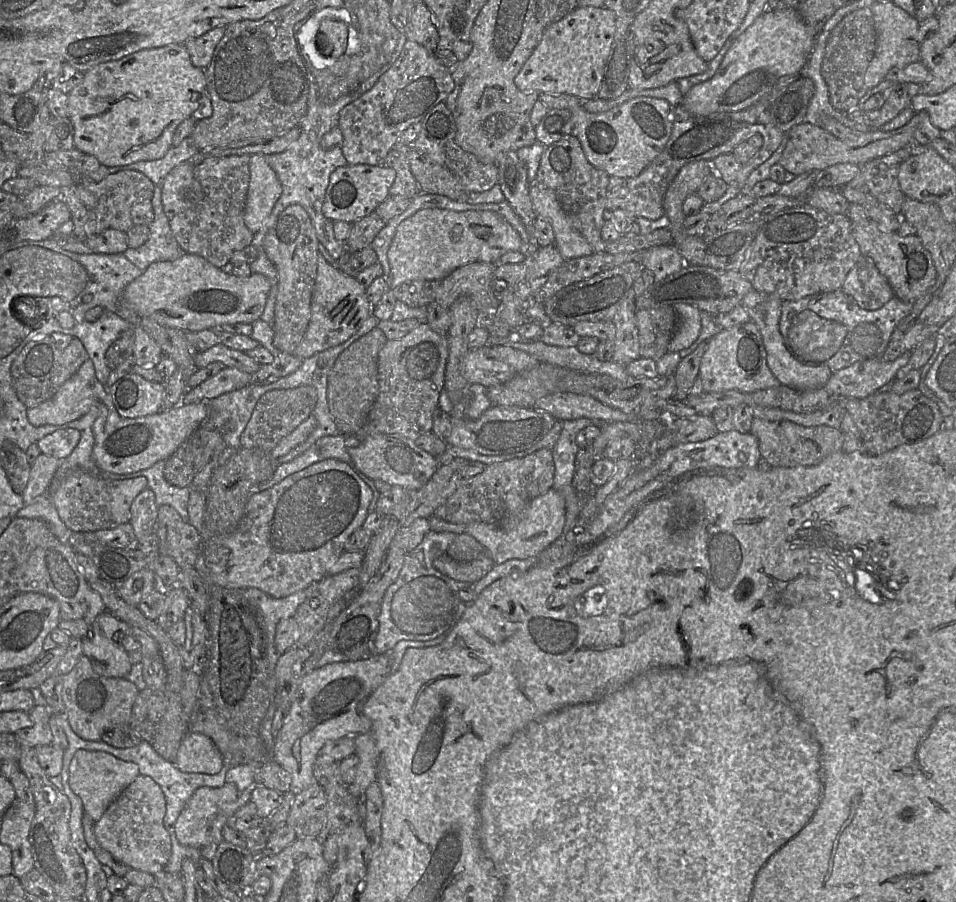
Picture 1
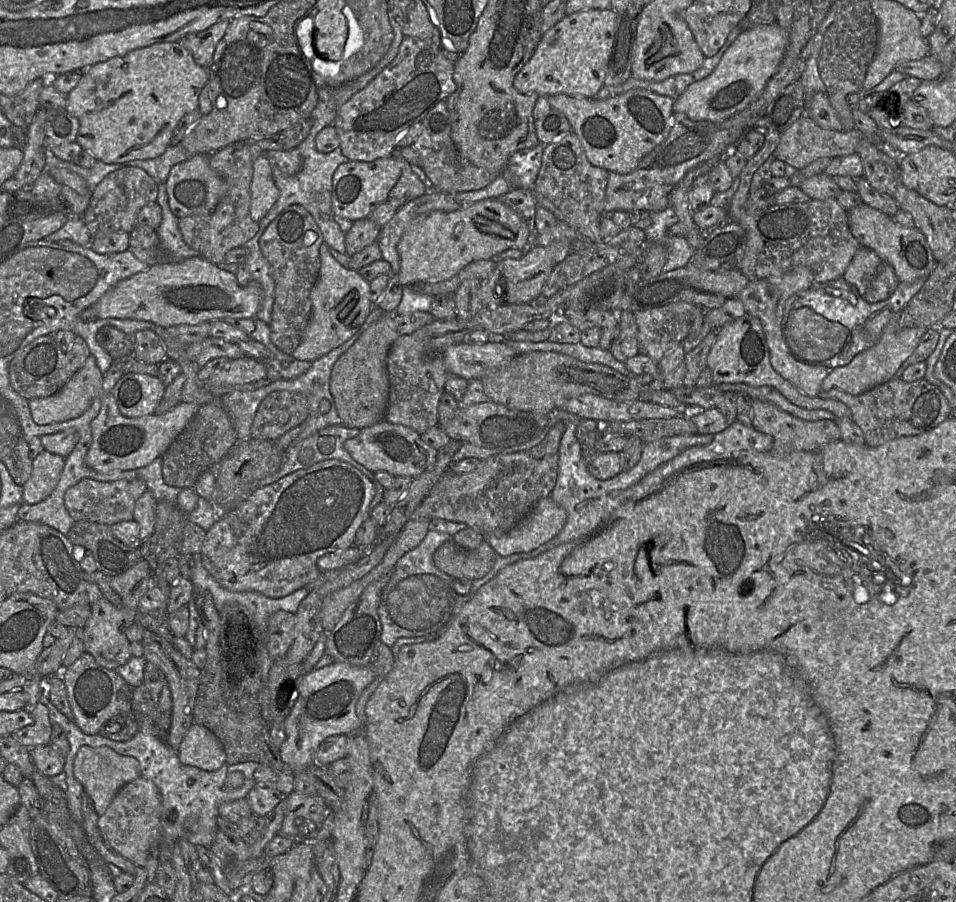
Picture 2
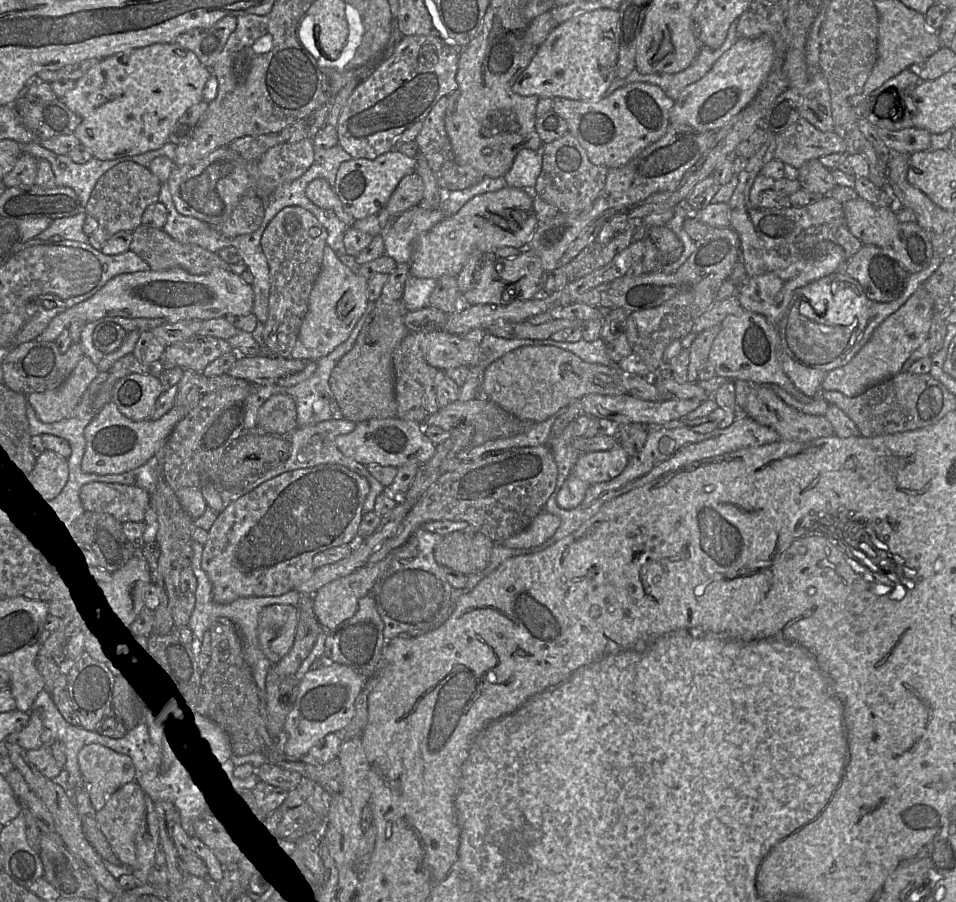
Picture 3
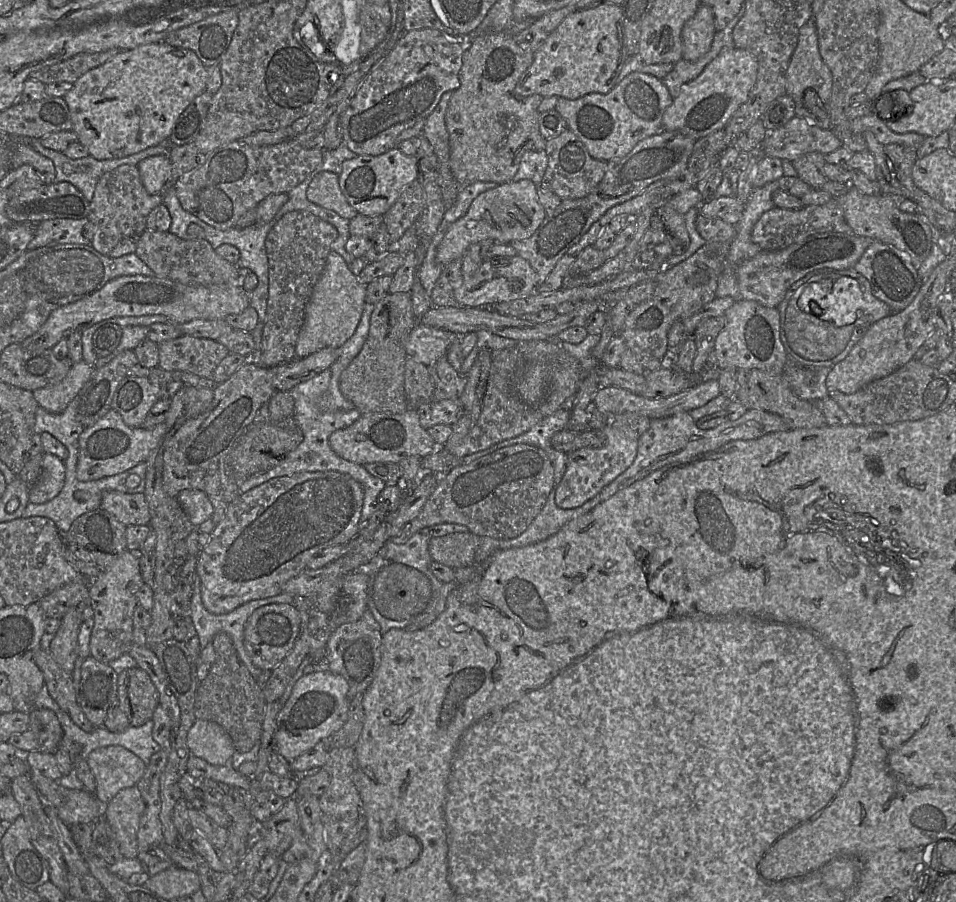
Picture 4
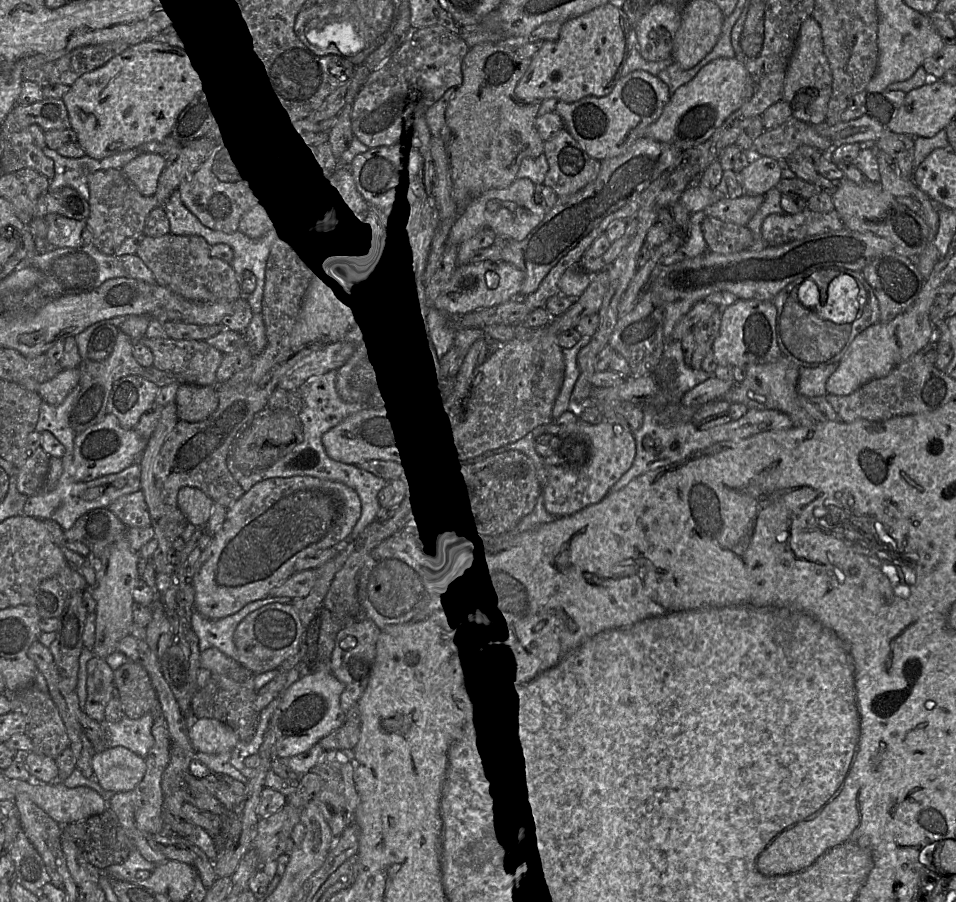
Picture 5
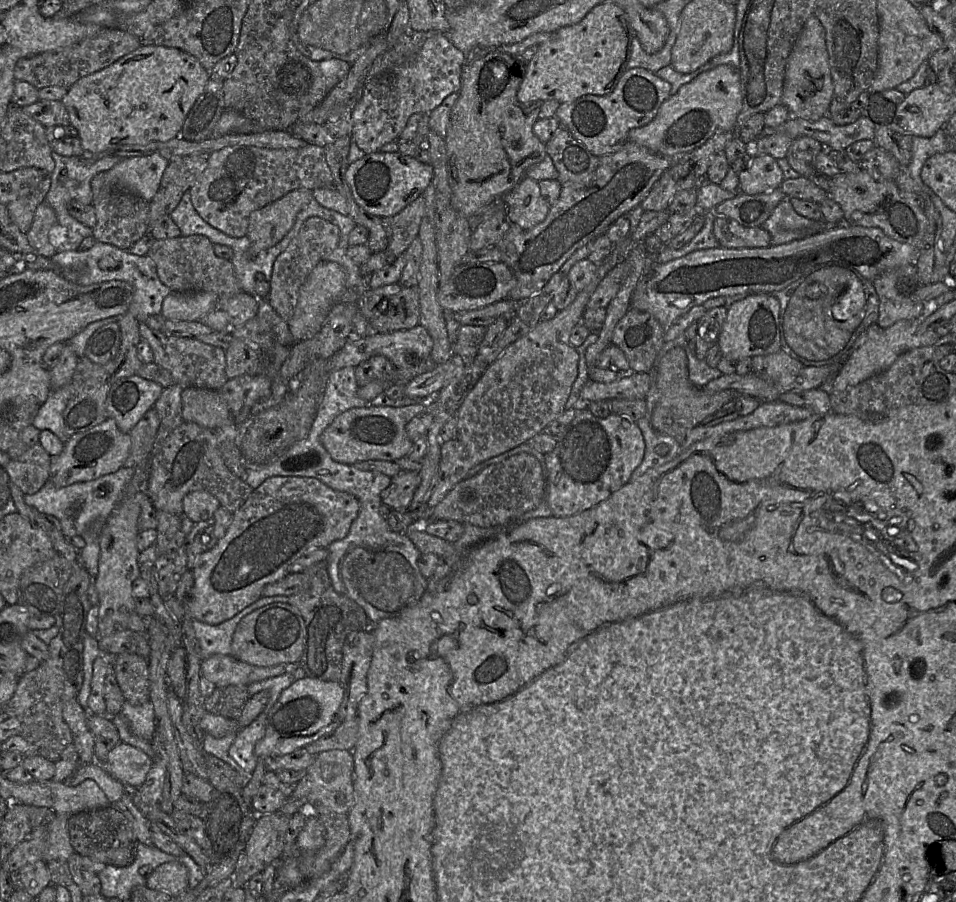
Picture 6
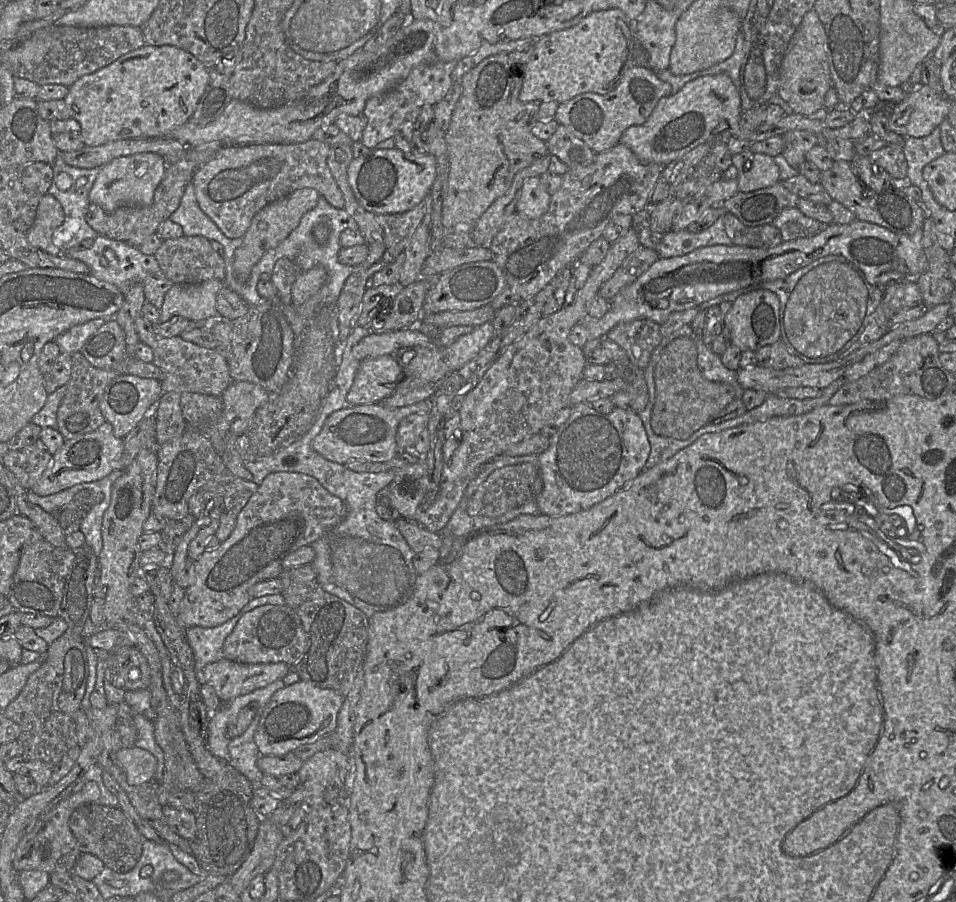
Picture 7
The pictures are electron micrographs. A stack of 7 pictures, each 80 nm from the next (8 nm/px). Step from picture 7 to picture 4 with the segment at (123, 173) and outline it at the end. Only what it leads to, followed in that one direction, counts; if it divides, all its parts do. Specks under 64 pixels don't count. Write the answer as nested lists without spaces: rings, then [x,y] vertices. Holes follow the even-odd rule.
[[[160,154],[148,157],[137,164],[142,184],[146,191],[150,194],[161,193],[163,198],[163,190],[167,187],[167,181],[171,172],[171,162],[168,156]]]

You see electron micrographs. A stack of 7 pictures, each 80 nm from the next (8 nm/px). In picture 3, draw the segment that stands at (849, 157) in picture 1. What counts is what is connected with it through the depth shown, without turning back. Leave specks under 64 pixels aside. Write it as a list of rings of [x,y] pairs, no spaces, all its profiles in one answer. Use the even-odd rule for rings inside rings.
[[[800,117],[785,131],[776,134],[774,158],[799,169],[809,160],[847,153],[844,140],[834,131],[823,132]]]

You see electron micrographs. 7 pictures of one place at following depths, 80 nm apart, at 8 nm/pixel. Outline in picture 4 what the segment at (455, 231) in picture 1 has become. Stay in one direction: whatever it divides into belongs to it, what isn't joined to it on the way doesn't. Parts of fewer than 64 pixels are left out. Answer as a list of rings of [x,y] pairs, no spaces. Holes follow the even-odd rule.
[[[531,180],[499,184],[479,194],[472,201],[467,212],[447,228],[437,246],[436,259],[445,266],[461,259],[471,245],[486,239],[503,244],[528,239],[540,227],[545,217],[546,211],[538,201],[537,186]]]

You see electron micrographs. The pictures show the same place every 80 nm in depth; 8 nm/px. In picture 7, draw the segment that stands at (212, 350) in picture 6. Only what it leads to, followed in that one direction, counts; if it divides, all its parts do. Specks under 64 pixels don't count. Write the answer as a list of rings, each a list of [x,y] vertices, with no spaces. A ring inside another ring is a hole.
[[[142,315],[136,318],[134,324],[140,341],[152,348],[152,362],[162,371],[160,383],[163,392],[200,393],[220,397],[231,384],[228,361],[220,351],[186,341],[180,336],[159,336],[155,333],[153,324]]]

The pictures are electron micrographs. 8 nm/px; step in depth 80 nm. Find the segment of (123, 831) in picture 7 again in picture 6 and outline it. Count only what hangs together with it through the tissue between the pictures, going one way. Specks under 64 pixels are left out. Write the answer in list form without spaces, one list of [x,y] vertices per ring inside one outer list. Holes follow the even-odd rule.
[[[111,805],[73,814],[67,827],[74,851],[81,856],[116,867],[129,866],[136,858],[139,842],[133,829],[124,814]]]

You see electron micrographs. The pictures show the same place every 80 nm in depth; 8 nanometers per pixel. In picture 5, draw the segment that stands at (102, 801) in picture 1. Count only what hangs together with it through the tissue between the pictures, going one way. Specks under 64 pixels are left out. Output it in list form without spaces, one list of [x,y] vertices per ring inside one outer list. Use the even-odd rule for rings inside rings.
[[[117,746],[92,757],[92,769],[102,789],[113,793],[133,791],[143,780],[146,759],[130,749]]]

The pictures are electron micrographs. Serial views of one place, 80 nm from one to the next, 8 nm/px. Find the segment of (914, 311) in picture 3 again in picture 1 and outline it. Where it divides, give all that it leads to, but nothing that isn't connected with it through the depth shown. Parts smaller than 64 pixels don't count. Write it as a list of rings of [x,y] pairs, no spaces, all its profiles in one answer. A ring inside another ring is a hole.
[[[906,352],[894,361],[865,360],[835,372],[824,386],[832,395],[863,399],[892,383],[897,371],[910,359]]]

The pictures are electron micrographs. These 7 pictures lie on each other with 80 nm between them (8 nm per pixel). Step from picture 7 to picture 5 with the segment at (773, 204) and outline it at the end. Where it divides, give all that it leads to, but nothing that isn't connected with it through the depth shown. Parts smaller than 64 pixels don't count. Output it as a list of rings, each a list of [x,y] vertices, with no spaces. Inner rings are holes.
[[[743,194],[737,198],[724,197],[704,209],[706,216],[746,226],[764,201],[764,195]]]

